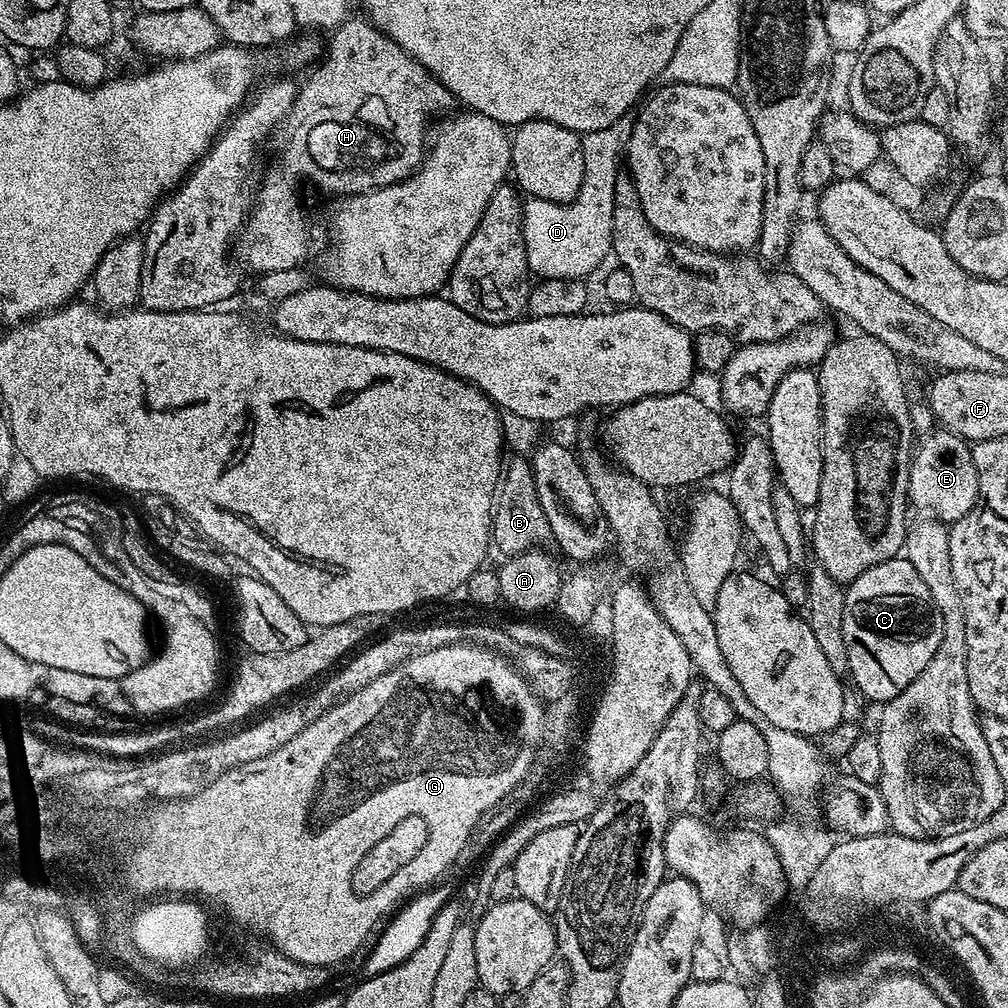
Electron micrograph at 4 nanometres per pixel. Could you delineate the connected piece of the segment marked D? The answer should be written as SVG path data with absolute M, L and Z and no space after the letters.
M635 113L603 127L581 133L582 162L585 163L582 184L574 201L556 201L529 197L524 203L523 238L527 248L528 267L537 277L549 280L579 279L596 269L612 249L614 182L620 175L618 160L633 134Z

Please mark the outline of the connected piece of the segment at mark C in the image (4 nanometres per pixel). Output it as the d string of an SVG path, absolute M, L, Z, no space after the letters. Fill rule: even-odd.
M897 558L866 570L866 574L847 585L842 634L848 651L847 675L852 676L857 690L866 699L883 702L902 694L902 690L906 690L922 670L926 670L930 658L934 658L934 650L938 650L938 642L942 642L942 614L938 614L938 606L934 606L934 598L930 598L930 590L926 590L918 570L910 566L907 558Z

